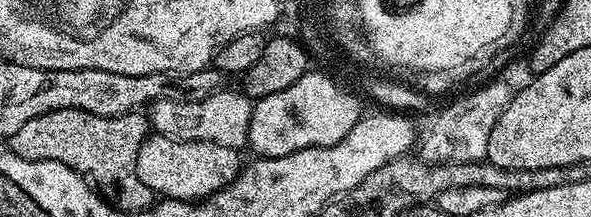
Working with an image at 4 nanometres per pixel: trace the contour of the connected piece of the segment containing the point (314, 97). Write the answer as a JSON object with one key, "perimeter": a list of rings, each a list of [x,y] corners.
{"perimeter":[[[310,70],[305,73],[303,78],[299,78],[299,82],[295,82],[291,86],[287,86],[287,90],[279,90],[279,94],[267,94],[267,98],[256,101],[253,106],[253,113],[251,114],[251,126],[249,127],[249,142],[247,145],[248,151],[253,151],[252,154],[257,158],[279,158],[287,154],[295,154],[304,148],[326,148],[327,146],[335,146],[335,142],[339,142],[343,138],[347,138],[347,134],[351,134],[353,127],[361,121],[363,109],[361,109],[362,97],[356,91],[344,92],[335,81],[329,76],[324,76],[321,72]]]}

